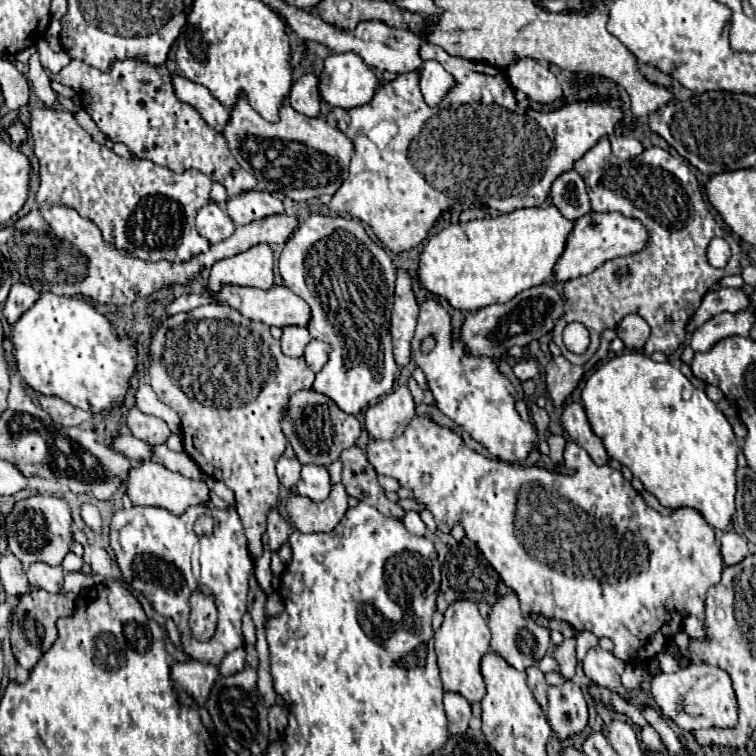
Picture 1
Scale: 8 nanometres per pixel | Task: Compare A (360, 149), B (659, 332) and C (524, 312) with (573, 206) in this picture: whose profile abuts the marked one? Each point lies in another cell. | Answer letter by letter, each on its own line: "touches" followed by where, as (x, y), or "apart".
A: touches (554, 180)
B: touches (586, 186)
C: apart

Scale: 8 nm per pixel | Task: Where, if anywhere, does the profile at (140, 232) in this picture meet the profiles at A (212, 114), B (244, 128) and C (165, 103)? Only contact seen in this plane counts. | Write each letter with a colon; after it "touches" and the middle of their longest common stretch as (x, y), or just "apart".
A: apart
B: apart
C: touches (173, 170)

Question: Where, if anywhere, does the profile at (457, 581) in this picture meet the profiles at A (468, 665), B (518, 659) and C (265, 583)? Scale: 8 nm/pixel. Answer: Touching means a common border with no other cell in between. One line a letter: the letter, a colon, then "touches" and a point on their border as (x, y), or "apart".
A: touches (465, 599)
B: touches (501, 597)
C: apart

